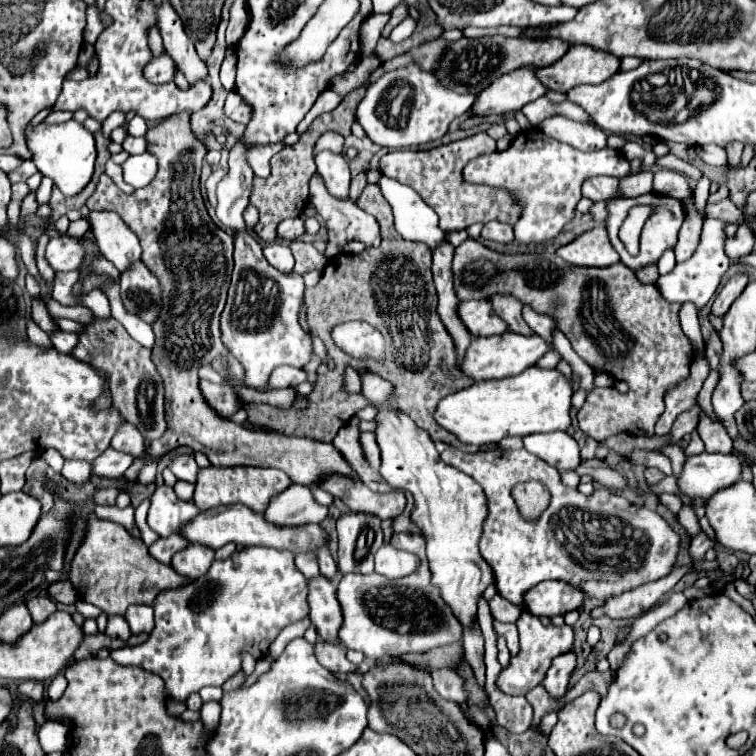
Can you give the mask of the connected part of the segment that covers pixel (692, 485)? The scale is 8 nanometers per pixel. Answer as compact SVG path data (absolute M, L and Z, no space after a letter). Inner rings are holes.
M701 452L687 458L683 474L679 478L679 488L689 498L711 498L719 488L729 488L741 478L743 464L751 466L753 458L749 454L718 454Z

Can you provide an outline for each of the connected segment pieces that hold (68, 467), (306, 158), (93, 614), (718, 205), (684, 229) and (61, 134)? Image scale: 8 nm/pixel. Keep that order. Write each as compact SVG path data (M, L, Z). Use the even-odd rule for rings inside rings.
M65 460L61 472L71 484L87 484L91 480L91 464L85 460Z
M353 90L345 96L343 104L337 106L333 112L321 114L319 118L315 118L311 122L311 126L307 128L307 132L301 134L299 142L295 146L285 146L279 154L275 154L271 158L271 176L269 178L255 178L253 180L253 194L251 194L251 204L259 210L259 222L253 226L253 232L265 240L265 242L273 242L277 238L277 224L285 218L297 218L301 216L301 212L305 210L305 200L309 198L309 178L315 172L315 162L313 162L313 148L315 142L319 140L321 134L325 134L327 130L339 132L341 136L349 136L351 134L351 124L355 120L355 106L357 102L363 98L365 90Z
M81 599L77 600L75 607L77 611L81 613L85 618L97 618L100 614L103 613L103 611L96 606L86 603Z
M723 198L719 202L707 204L705 206L705 214L709 218L721 218L721 220L727 220L727 222L733 222L733 224L737 224L745 216L729 198Z
M691 194L689 202L685 202L685 212L687 212L687 222L681 226L681 232L679 232L679 242L675 246L675 256L677 256L677 262L685 262L693 256L697 244L699 244L699 234L701 234L701 226L703 226L703 218L699 216L699 212L695 210L695 204L693 204L695 196Z
M69 120L65 124L37 124L37 126L27 126L25 128L25 140L27 148L31 152L31 160L37 166L37 170L51 178L53 184L67 196L73 196L81 192L87 182L93 176L93 162L95 162L95 138L93 134L75 120Z

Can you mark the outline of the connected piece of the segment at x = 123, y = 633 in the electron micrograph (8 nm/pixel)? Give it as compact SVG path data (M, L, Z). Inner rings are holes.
M109 616L109 622L107 622L107 630L105 630L105 634L111 636L111 638L129 640L131 630L127 628L127 620L125 620L125 616Z

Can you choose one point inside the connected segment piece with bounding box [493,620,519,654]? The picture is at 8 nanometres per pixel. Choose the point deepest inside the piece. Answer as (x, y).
(506, 630)

